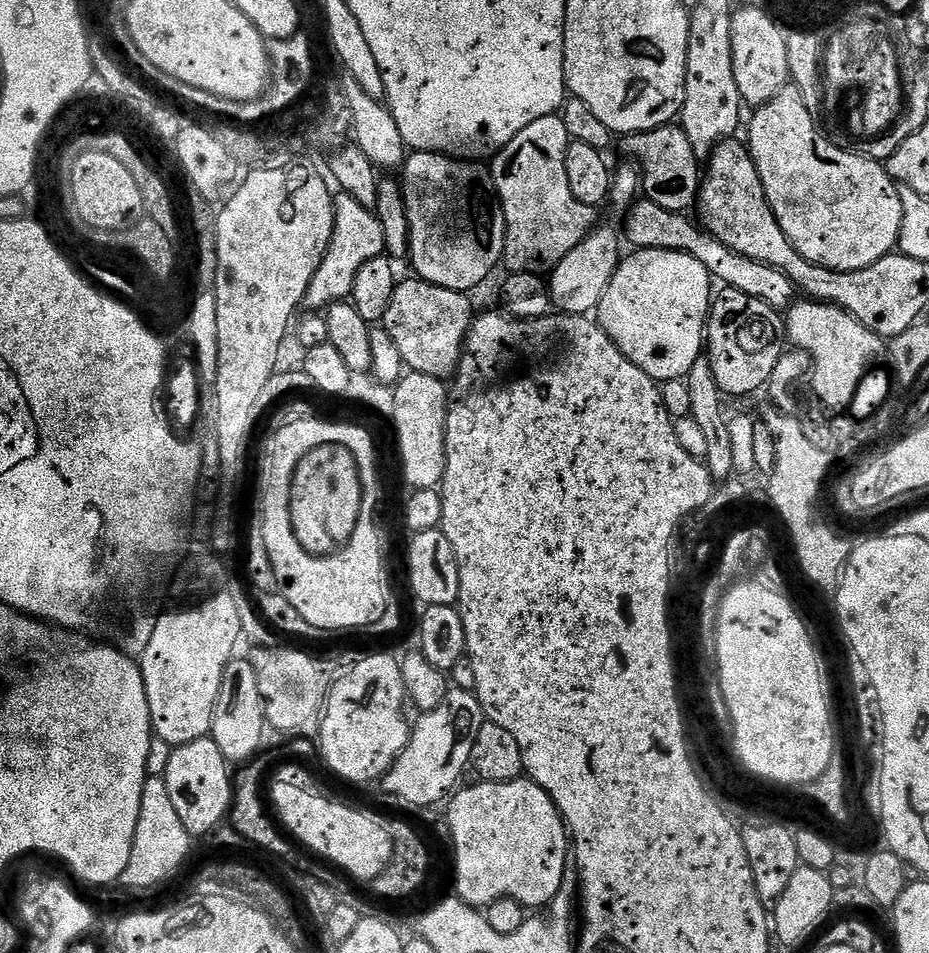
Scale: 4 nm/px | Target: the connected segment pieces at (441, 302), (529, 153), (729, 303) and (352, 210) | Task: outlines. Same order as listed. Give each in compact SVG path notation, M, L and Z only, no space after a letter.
M408 278L397 283L382 327L388 331L390 338L394 338L405 365L411 371L430 374L442 381L455 377L456 369L460 367L460 356L464 352L464 340L472 329L474 319L472 304L468 299L463 292L434 286L419 278Z
M563 115L547 116L546 118L538 118L538 122L530 122L530 126L526 126L526 130L522 130L522 134L518 134L515 138L500 149L491 157L490 175L494 186L496 187L496 197L500 199L500 209L504 211L504 259L503 267L508 267L509 273L514 272L534 272L537 274L551 273L552 269L558 266L558 262L562 262L562 258L566 258L566 254L570 254L570 250L574 250L574 246L578 246L588 236L588 233L597 227L596 221L597 209L591 204L583 204L578 202L578 198L574 198L573 192L570 190L570 178L566 178L566 150L570 141L566 134L566 122Z
M724 288L713 299L706 325L706 355L725 397L752 396L767 385L786 352L786 320L766 302Z
M340 192L335 202L334 234L322 258L322 266L314 270L314 278L310 278L310 286L304 295L303 307L308 310L324 310L329 304L347 301L352 294L354 278L358 278L358 270L362 270L370 258L378 258L386 252L386 234L382 234L382 222L378 222L373 209L362 206L362 202L345 192Z

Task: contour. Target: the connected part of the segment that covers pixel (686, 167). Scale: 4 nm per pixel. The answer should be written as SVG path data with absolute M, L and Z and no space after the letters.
M679 123L664 124L649 132L638 132L635 136L627 137L623 143L625 150L633 156L629 157L640 169L642 192L647 199L675 212L687 213L697 207L702 164L694 154L694 146L690 146L690 138L686 138Z

